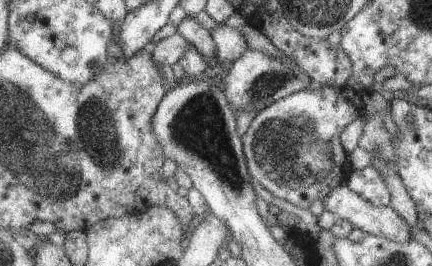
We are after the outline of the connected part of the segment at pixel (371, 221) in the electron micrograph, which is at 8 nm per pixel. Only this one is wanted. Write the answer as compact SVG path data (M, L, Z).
M344 180L321 199L323 209L333 213L335 219L349 221L363 233L403 243L411 239L410 227L395 215L389 206L375 206L353 193Z

